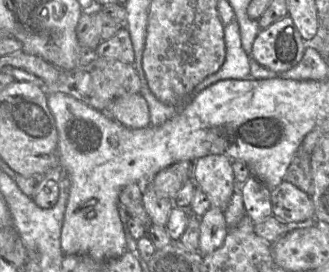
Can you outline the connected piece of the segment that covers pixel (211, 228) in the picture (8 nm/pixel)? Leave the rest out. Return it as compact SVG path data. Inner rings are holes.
M211 207L200 217L200 236L198 252L203 256L218 249L228 233L223 210Z

